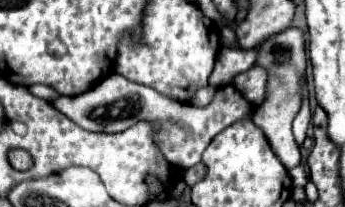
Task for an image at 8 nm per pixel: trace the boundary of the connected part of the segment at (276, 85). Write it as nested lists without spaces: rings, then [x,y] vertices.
[[[287,27],[285,31],[267,37],[257,49],[257,65],[261,65],[269,79],[267,79],[267,91],[265,91],[265,101],[255,109],[253,113],[253,123],[263,129],[271,149],[279,157],[279,161],[287,167],[293,169],[301,161],[301,151],[299,145],[293,139],[291,133],[291,121],[301,109],[303,103],[303,81],[305,81],[305,69],[307,69],[307,57],[305,57],[305,37],[299,27]]]

